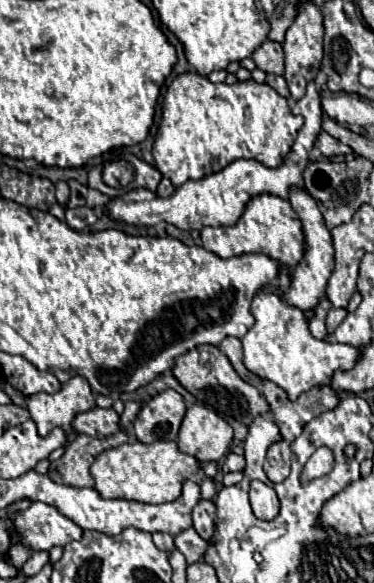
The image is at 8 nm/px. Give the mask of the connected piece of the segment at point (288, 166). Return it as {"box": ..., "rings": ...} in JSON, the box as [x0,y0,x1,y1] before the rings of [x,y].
{"box":[105,82,321,230],"rings":[[[313,82],[307,84],[307,92],[301,100],[297,100],[291,108],[293,114],[299,114],[305,118],[303,128],[299,130],[299,136],[295,138],[289,154],[283,158],[283,164],[277,168],[269,168],[257,160],[235,160],[229,166],[225,166],[221,172],[209,174],[197,182],[189,180],[183,186],[175,190],[173,196],[161,198],[157,192],[151,192],[147,188],[133,188],[125,192],[123,196],[111,198],[105,204],[105,214],[121,224],[131,226],[157,226],[159,222],[173,224],[181,230],[201,230],[203,226],[231,226],[239,220],[239,216],[245,210],[245,204],[257,196],[257,194],[275,194],[279,198],[287,200],[289,186],[303,186],[303,170],[307,166],[307,152],[313,148],[315,138],[321,132],[321,98],[317,94],[317,88]]]}

